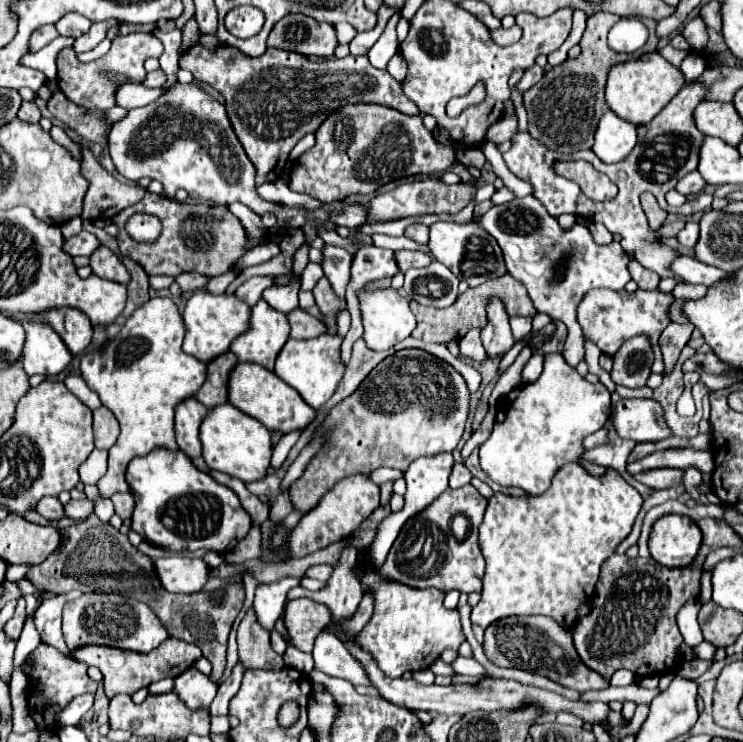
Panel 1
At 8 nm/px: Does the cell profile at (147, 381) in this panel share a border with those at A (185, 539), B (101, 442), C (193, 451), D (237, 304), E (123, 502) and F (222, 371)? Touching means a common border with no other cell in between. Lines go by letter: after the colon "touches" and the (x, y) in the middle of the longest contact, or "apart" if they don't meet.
A: touches (140, 456)
B: touches (117, 422)
C: touches (173, 420)
D: touches (182, 344)
E: touches (118, 492)
F: touches (203, 381)

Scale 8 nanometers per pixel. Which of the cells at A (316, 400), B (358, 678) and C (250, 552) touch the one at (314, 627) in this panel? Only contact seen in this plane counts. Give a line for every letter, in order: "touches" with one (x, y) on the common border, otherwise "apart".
A: apart
B: touches (316, 636)
C: apart

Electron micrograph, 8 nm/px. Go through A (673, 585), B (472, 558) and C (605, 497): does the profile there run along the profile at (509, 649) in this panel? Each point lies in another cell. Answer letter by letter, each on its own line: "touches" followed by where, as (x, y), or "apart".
A: touches (583, 661)
B: apart
C: touches (531, 615)

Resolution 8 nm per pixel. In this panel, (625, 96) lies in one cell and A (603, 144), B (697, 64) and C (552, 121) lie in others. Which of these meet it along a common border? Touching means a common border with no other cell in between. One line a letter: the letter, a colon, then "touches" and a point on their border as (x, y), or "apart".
A: touches (622, 118)
B: touches (682, 75)
C: touches (614, 64)

